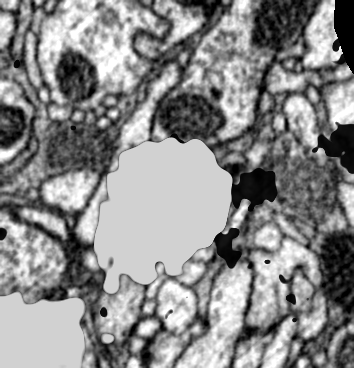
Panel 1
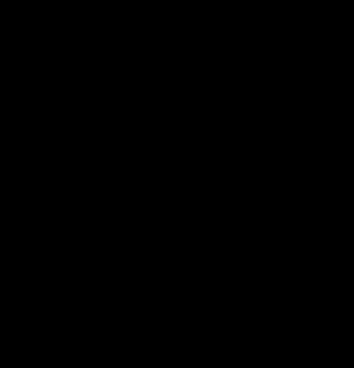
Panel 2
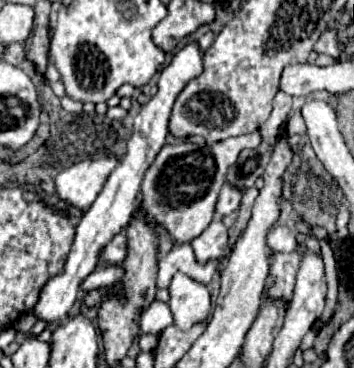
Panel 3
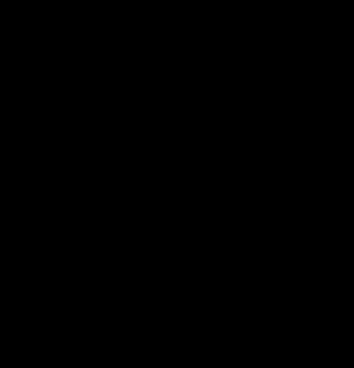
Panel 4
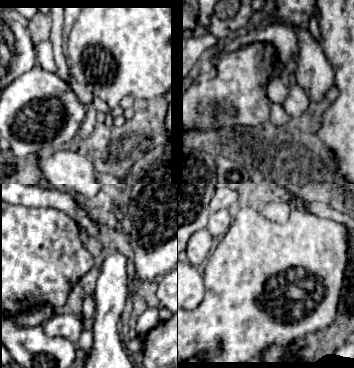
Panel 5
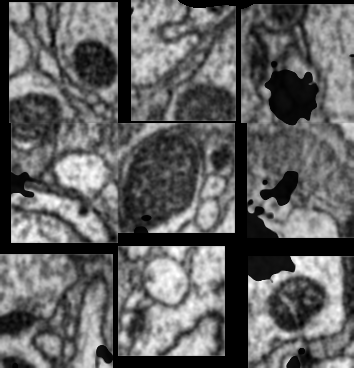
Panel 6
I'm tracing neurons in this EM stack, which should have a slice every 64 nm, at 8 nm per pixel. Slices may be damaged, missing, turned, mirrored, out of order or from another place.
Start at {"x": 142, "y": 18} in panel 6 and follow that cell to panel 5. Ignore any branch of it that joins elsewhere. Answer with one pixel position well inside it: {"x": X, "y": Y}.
{"x": 118, "y": 43}

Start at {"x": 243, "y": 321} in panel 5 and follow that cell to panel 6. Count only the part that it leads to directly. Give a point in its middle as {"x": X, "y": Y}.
{"x": 257, "y": 295}

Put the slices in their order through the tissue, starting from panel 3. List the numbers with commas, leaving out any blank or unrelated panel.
3, 1, 6, 5

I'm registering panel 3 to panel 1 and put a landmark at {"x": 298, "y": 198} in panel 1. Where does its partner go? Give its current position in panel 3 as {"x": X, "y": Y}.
{"x": 310, "y": 197}

